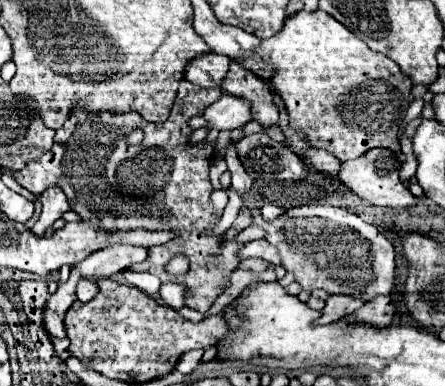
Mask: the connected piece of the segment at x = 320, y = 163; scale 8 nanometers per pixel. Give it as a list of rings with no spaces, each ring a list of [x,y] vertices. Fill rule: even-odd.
[[[310,148],[310,152],[306,152],[306,156],[310,158],[310,162],[314,164],[314,168],[318,172],[324,172],[328,176],[338,176],[342,162],[332,152],[318,150],[318,148]]]

